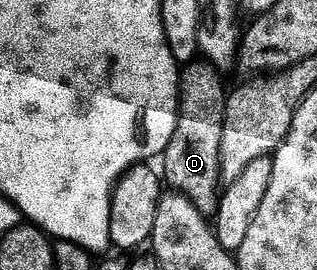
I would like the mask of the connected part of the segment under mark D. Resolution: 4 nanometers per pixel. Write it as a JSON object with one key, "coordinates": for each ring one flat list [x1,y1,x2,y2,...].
{"coordinates":[[194,60,180,71,177,123,171,144,167,144,163,155,163,178,168,189,183,194,205,216,214,213,222,185,221,149,227,89,221,78,224,78,222,73,204,60]]}

